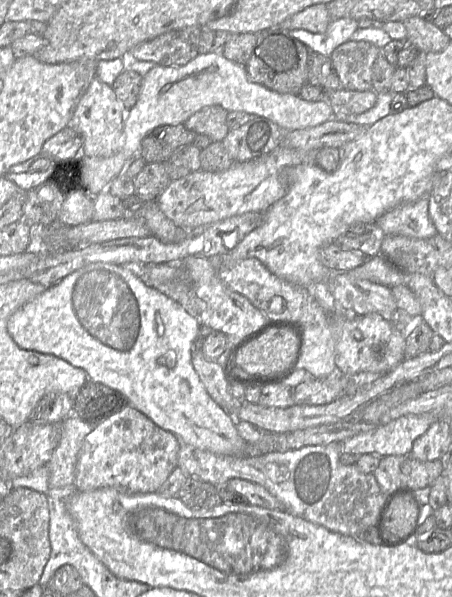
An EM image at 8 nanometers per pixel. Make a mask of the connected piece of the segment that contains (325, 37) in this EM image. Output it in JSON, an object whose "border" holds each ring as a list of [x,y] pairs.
{"border":[[[350,17],[333,19],[322,33],[312,33],[303,29],[289,31],[304,43],[310,51],[330,57],[335,48],[351,40],[351,35],[359,28],[357,20]]]}

